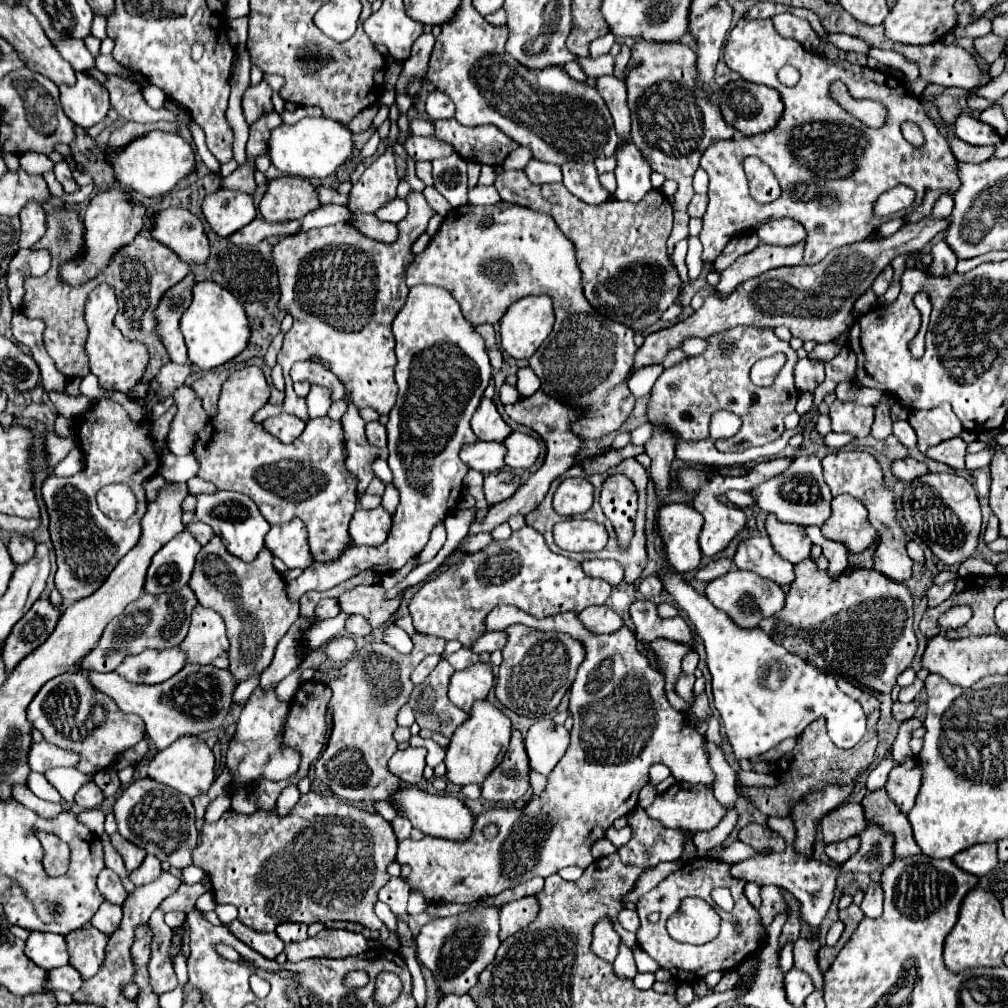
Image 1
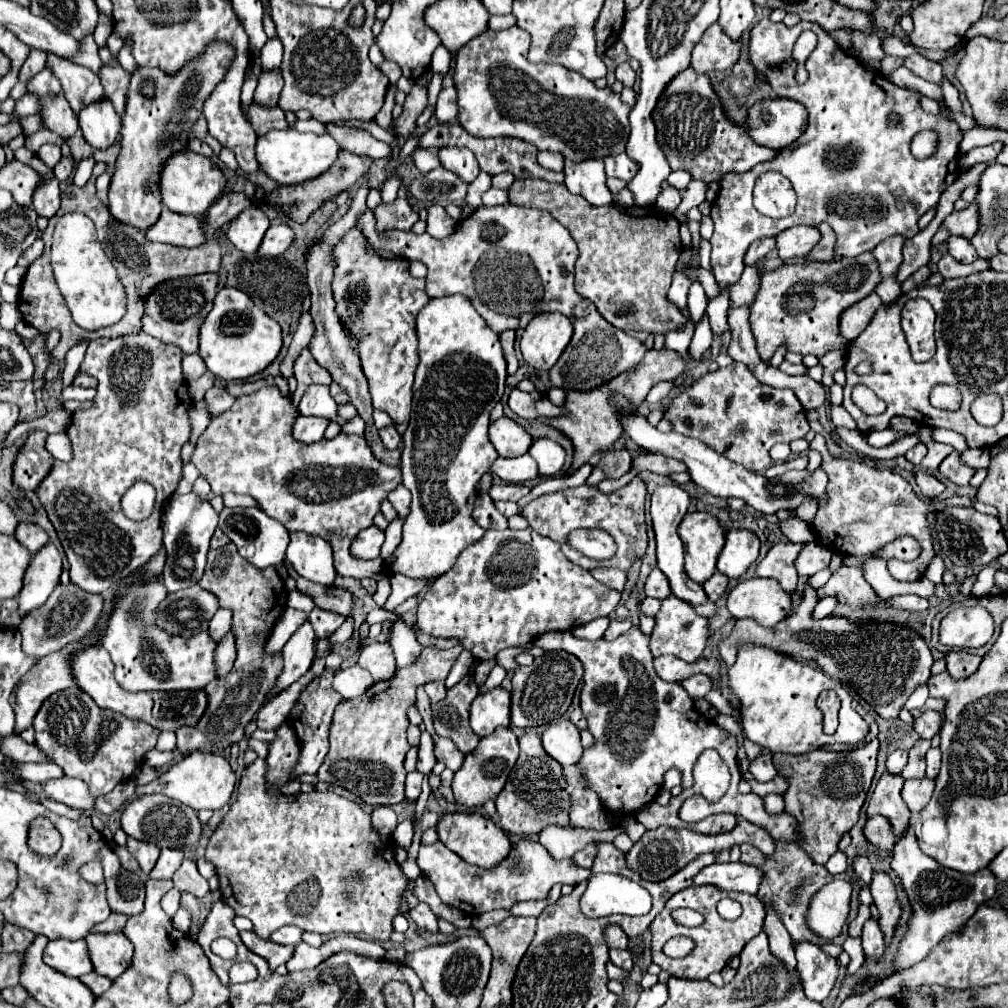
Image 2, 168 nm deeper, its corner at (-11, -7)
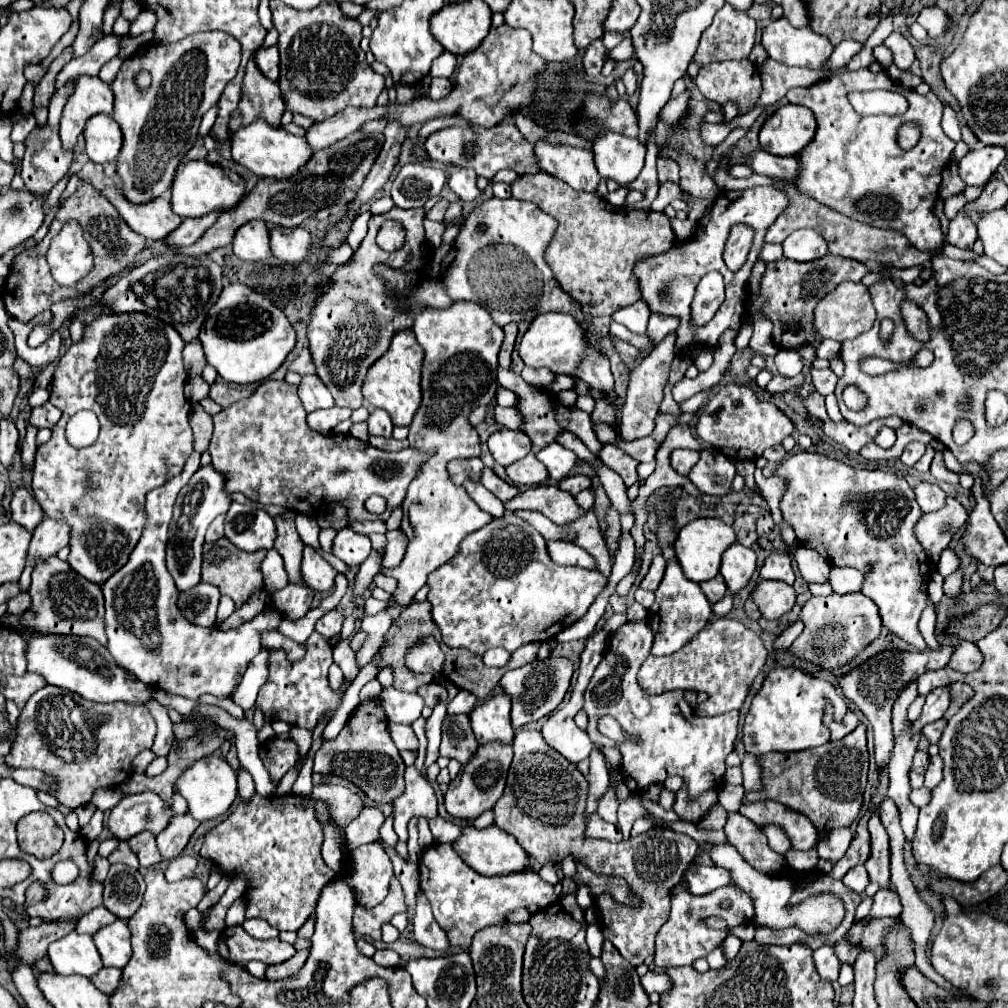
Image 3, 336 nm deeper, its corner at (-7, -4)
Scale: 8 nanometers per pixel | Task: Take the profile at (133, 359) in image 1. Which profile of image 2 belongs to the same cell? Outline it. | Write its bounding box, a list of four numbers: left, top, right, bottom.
[36,332,192,594]

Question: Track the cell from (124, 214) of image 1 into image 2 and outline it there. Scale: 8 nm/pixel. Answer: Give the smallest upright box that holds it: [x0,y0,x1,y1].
[110,42,232,232]

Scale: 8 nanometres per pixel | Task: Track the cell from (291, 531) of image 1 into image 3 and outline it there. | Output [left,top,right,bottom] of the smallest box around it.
[302,545,336,591]

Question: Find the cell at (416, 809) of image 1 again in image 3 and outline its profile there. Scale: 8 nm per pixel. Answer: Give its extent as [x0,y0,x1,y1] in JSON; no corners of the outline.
[452,825,530,875]

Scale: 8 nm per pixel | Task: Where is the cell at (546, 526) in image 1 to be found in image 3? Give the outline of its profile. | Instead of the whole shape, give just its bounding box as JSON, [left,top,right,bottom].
[506,483,586,527]

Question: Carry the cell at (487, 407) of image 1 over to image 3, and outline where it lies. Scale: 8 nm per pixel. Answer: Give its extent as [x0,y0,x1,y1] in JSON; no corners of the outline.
[488,429,532,465]

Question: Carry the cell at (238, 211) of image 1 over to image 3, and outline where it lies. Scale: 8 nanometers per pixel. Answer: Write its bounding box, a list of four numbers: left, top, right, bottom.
[234,221,272,261]

